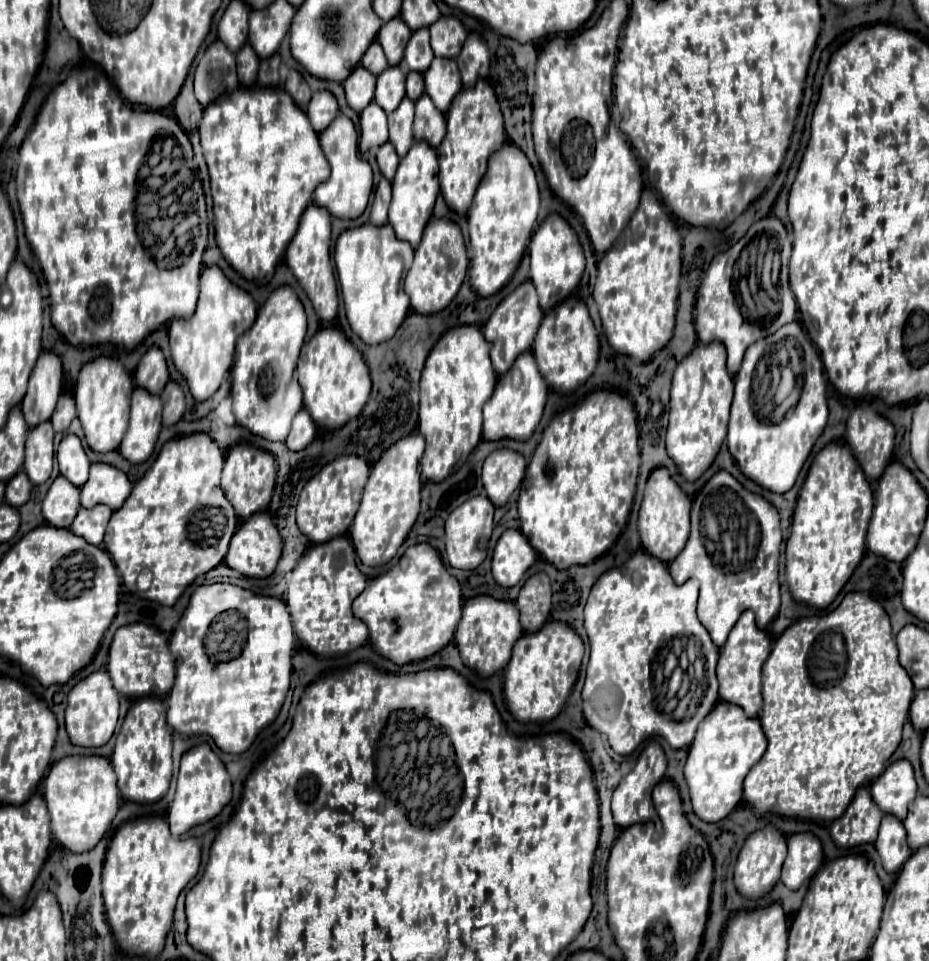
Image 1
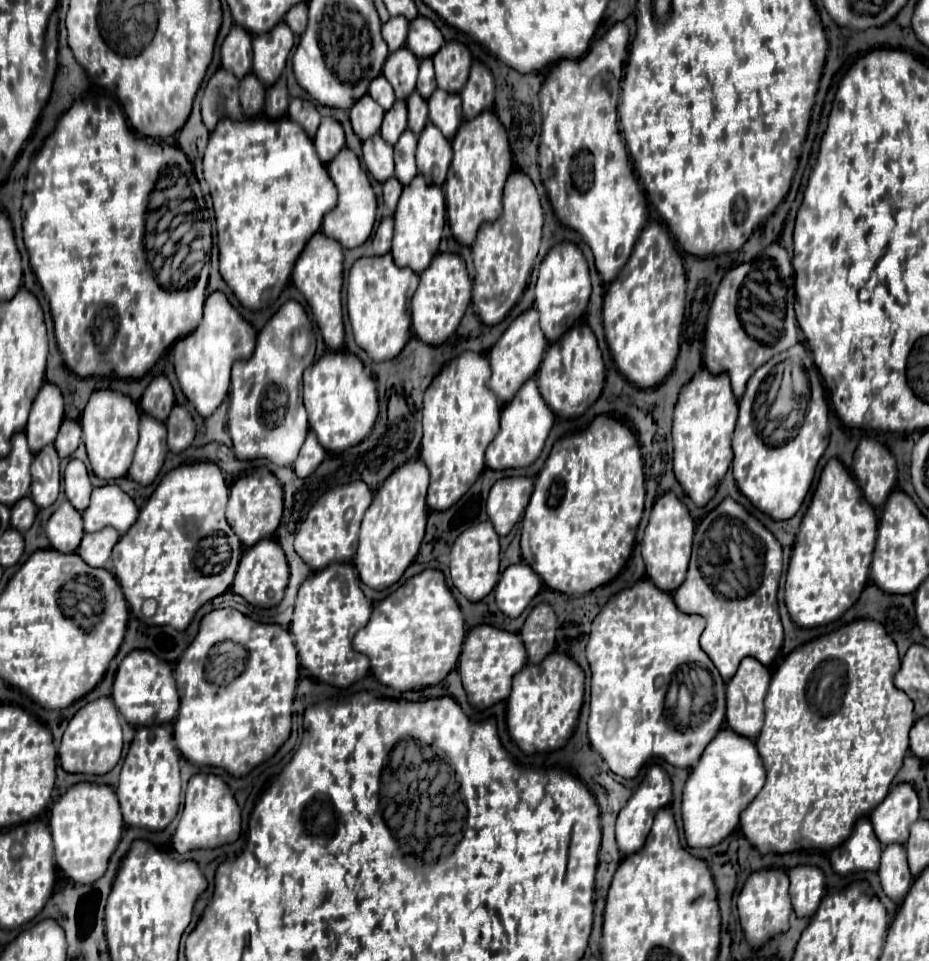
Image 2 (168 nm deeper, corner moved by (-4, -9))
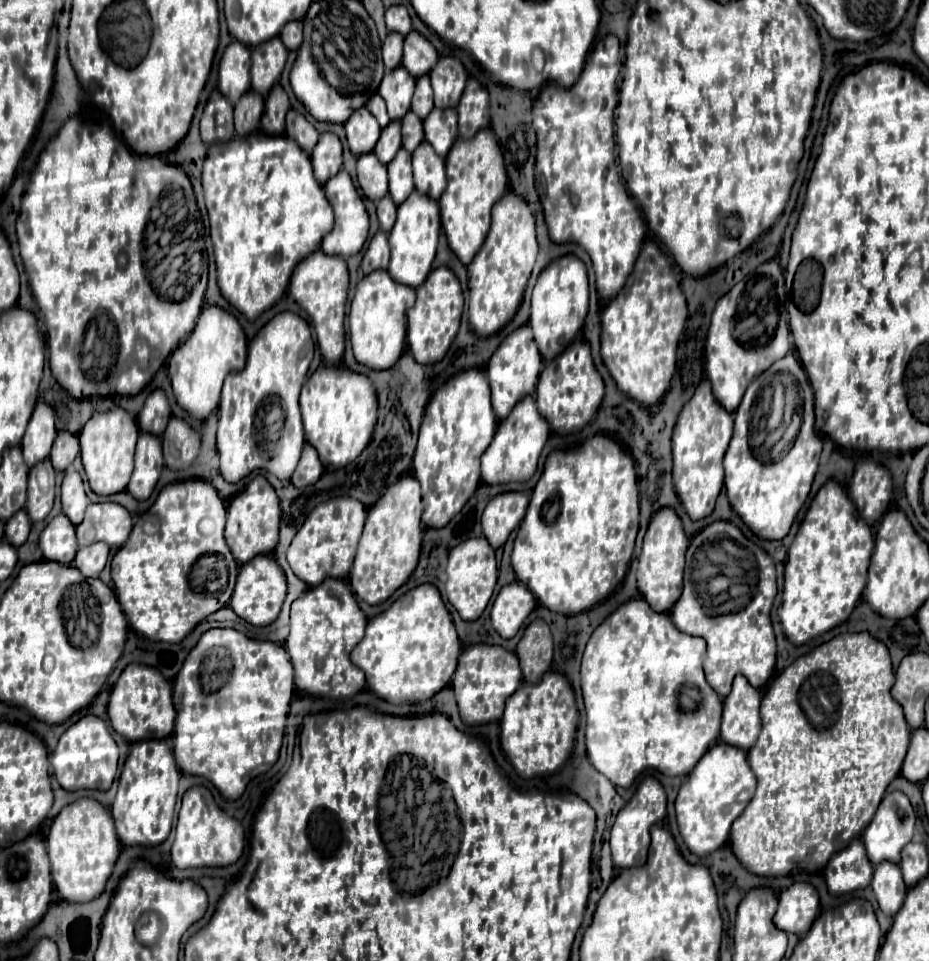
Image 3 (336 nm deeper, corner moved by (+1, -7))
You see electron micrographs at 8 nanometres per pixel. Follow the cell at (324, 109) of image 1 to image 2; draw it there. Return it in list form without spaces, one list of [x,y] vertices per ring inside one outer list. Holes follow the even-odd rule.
[[[325,117],[321,121],[321,127],[315,135],[315,149],[317,155],[321,159],[323,165],[331,163],[331,159],[335,159],[335,155],[345,147],[345,135],[343,135],[343,127],[333,119],[333,117]]]

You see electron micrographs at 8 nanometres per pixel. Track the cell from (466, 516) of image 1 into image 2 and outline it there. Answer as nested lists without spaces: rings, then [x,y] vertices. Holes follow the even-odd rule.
[[[489,521],[477,523],[459,535],[453,549],[451,549],[453,585],[461,591],[463,597],[467,597],[471,603],[477,603],[477,601],[485,599],[491,593],[491,589],[497,585],[499,563],[501,563],[501,559],[499,559],[499,535],[495,533],[495,529]]]

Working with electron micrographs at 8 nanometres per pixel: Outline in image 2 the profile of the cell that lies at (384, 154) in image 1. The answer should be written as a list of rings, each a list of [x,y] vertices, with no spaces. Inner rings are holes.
[[[391,177],[389,181],[383,183],[383,199],[385,199],[385,205],[389,207],[391,213],[393,213],[395,207],[397,207],[397,201],[399,201],[401,189],[403,189],[403,187],[401,187],[401,183],[399,183],[395,177]]]

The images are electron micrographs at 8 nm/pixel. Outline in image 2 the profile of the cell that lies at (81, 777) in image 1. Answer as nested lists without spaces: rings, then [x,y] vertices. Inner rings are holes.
[[[77,783],[51,807],[49,829],[53,835],[55,863],[73,883],[95,883],[107,871],[107,863],[115,853],[121,833],[123,817],[117,795],[107,785]]]

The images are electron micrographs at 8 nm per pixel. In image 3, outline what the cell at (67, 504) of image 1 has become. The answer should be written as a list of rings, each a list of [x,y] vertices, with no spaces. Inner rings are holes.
[[[64,513],[56,515],[40,533],[40,549],[44,553],[44,559],[48,561],[58,561],[68,565],[74,559],[78,551],[76,527],[70,523],[70,519]]]

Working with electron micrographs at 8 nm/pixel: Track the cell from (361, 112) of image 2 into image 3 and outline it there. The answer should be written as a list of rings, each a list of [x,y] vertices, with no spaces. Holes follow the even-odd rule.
[[[366,107],[356,109],[350,115],[350,119],[344,123],[344,127],[346,127],[346,137],[348,137],[348,147],[354,155],[372,151],[380,137],[380,125]]]

